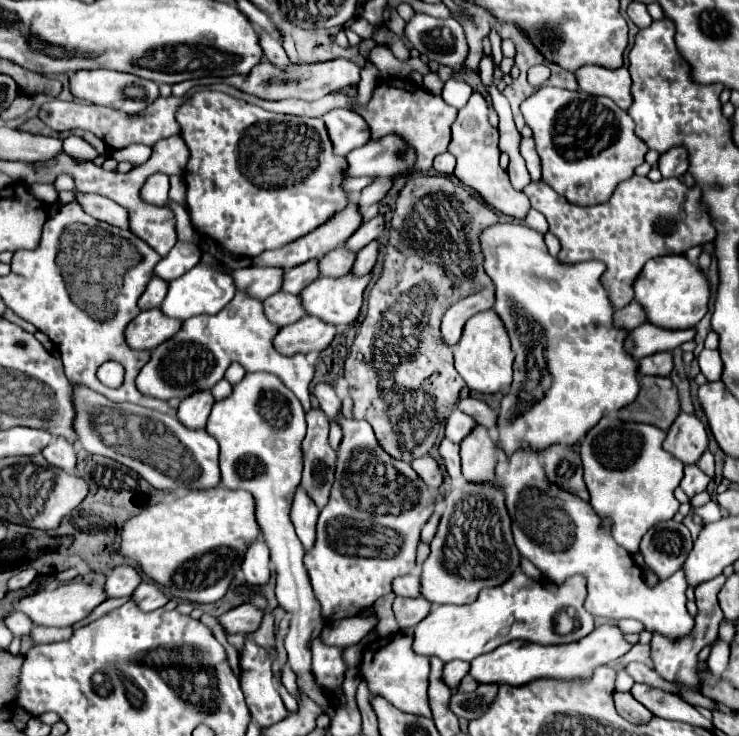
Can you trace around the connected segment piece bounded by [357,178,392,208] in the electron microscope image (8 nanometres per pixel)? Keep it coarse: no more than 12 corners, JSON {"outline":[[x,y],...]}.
{"outline":[[374,178],[362,190],[359,208],[376,204],[390,190],[392,180]]}

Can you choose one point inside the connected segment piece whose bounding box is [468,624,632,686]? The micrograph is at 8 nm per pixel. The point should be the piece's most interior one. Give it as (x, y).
(518, 662)

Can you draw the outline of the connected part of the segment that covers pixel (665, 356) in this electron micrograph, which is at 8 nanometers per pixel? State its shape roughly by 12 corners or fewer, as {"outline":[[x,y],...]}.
{"outline":[[670,352],[646,356],[638,362],[640,376],[668,376]]}

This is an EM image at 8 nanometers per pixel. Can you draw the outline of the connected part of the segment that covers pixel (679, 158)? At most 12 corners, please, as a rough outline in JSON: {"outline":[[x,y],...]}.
{"outline":[[682,146],[664,152],[658,170],[664,178],[678,178],[688,170]]}

